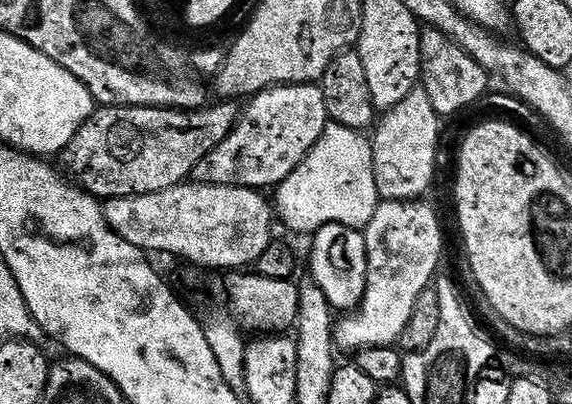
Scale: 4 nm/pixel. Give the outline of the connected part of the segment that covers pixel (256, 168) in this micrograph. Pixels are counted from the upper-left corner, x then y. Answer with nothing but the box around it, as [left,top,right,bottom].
[192,82,331,190]

